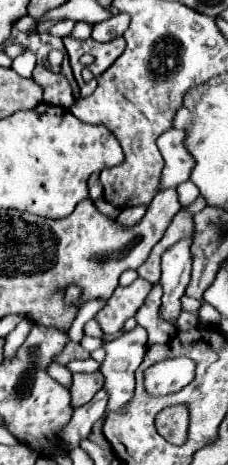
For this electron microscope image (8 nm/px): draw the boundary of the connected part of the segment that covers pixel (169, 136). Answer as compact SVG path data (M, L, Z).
M175 128L163 132L157 138L157 146L159 146L161 156L165 160L165 168L163 168L161 182L159 182L161 192L177 186L179 182L185 182L189 178L193 158L189 156L187 148L183 146L183 138L185 138L185 132L175 130Z

